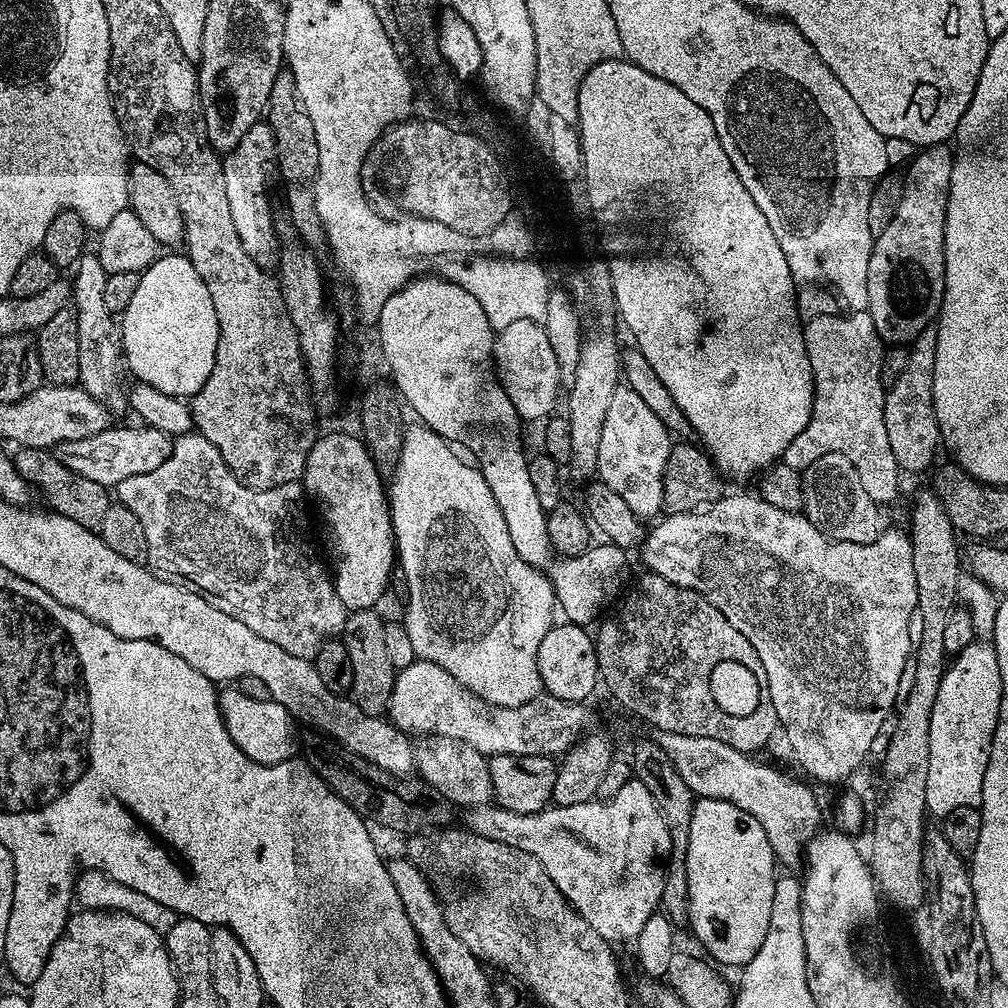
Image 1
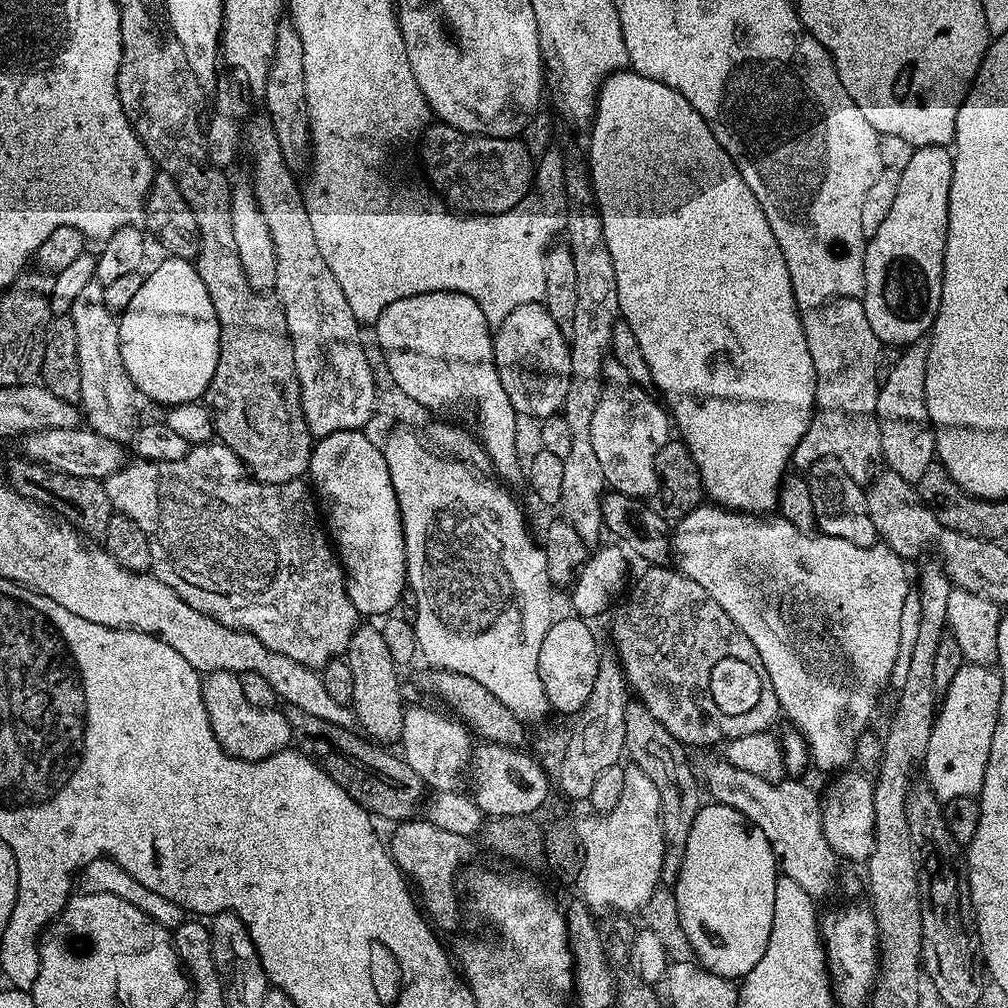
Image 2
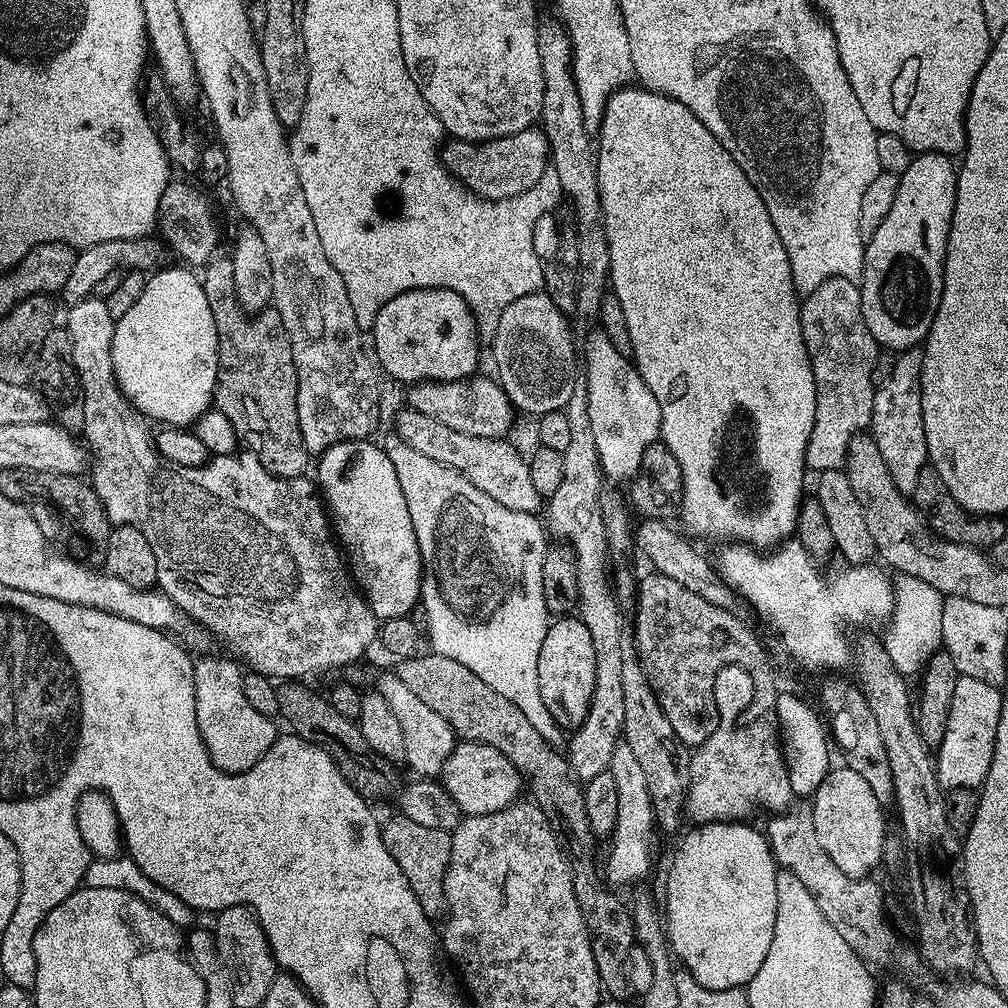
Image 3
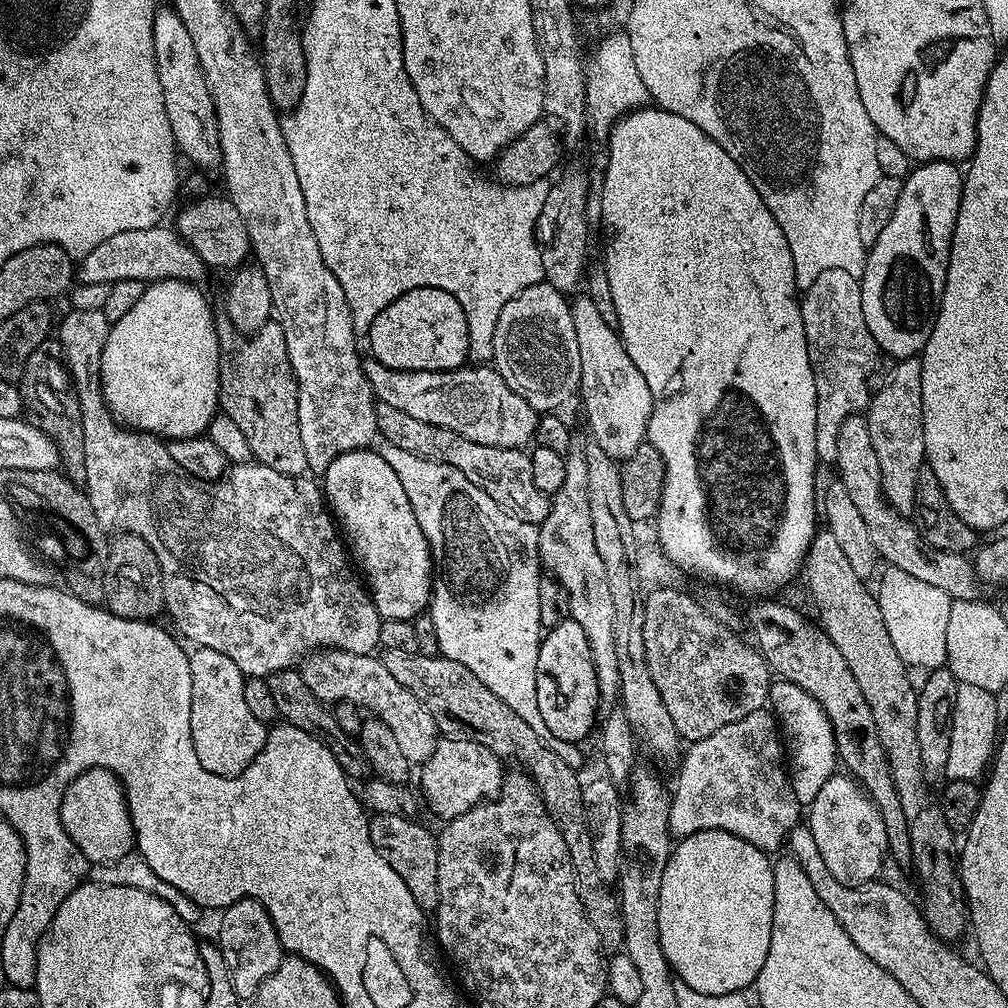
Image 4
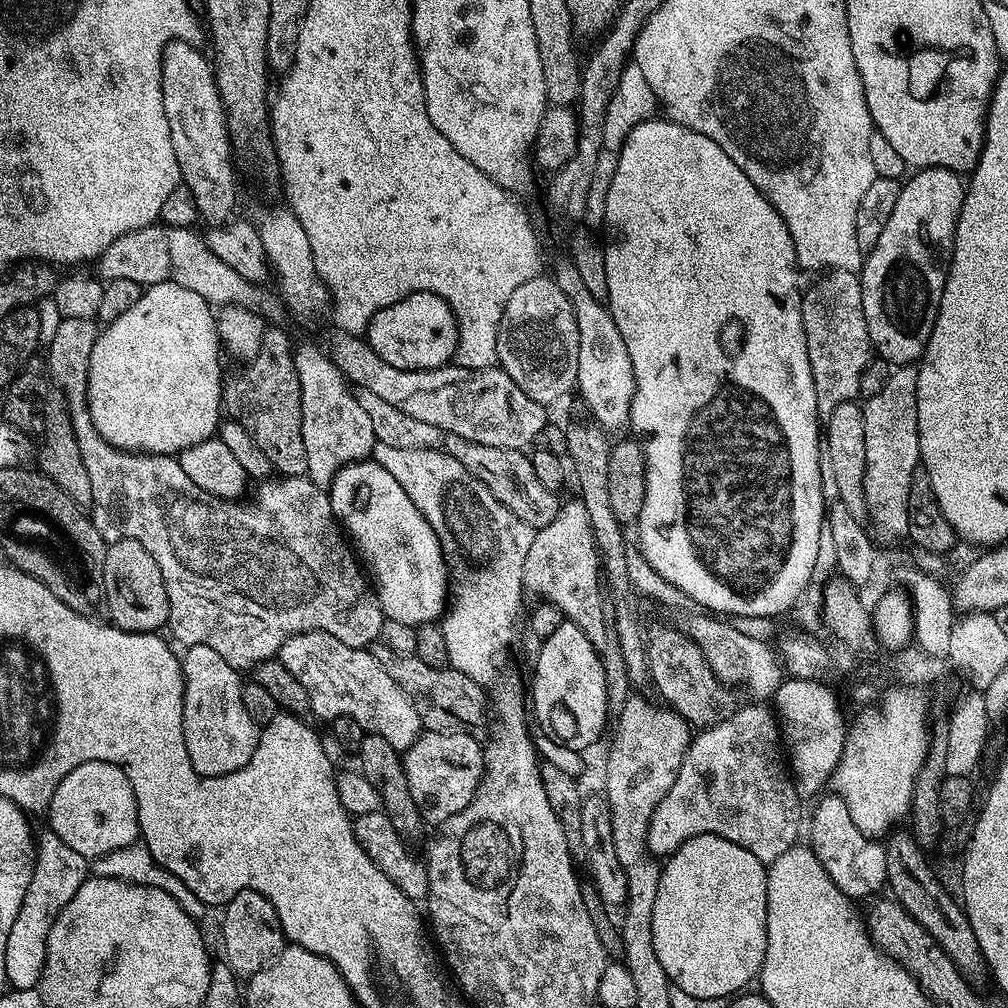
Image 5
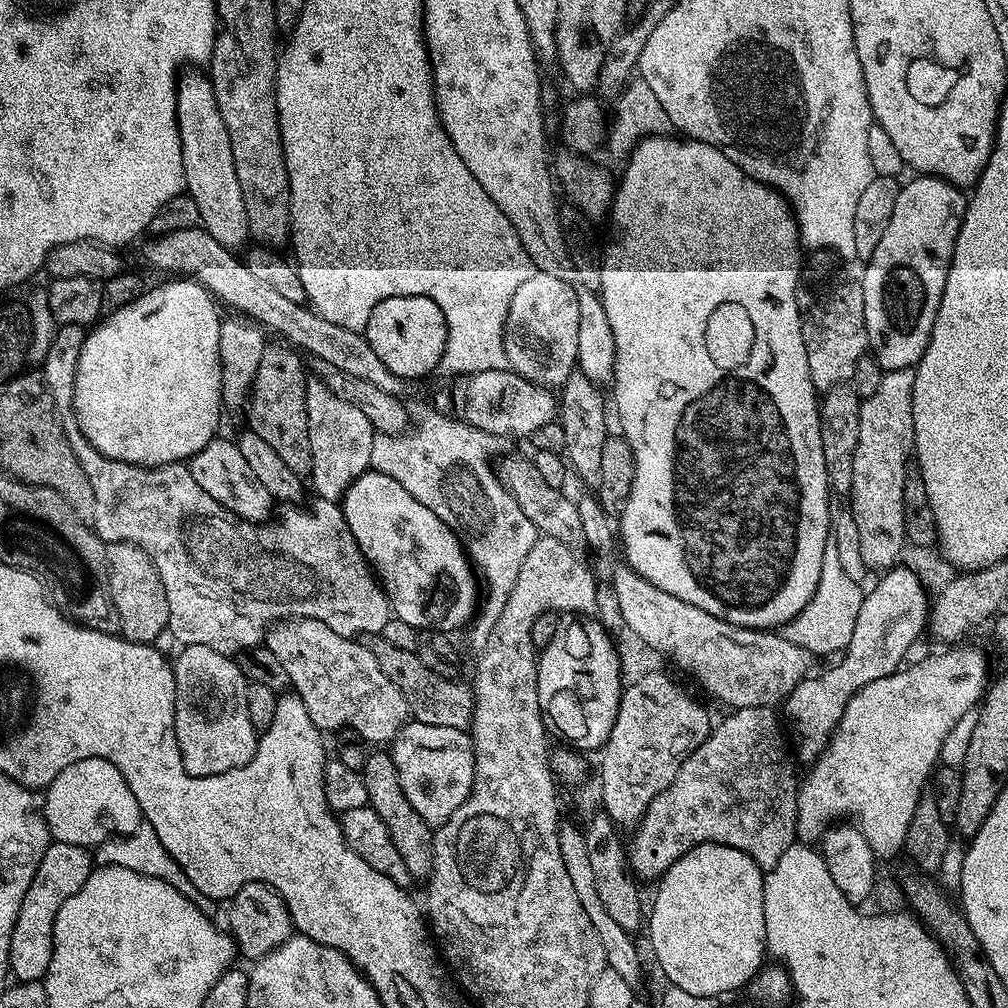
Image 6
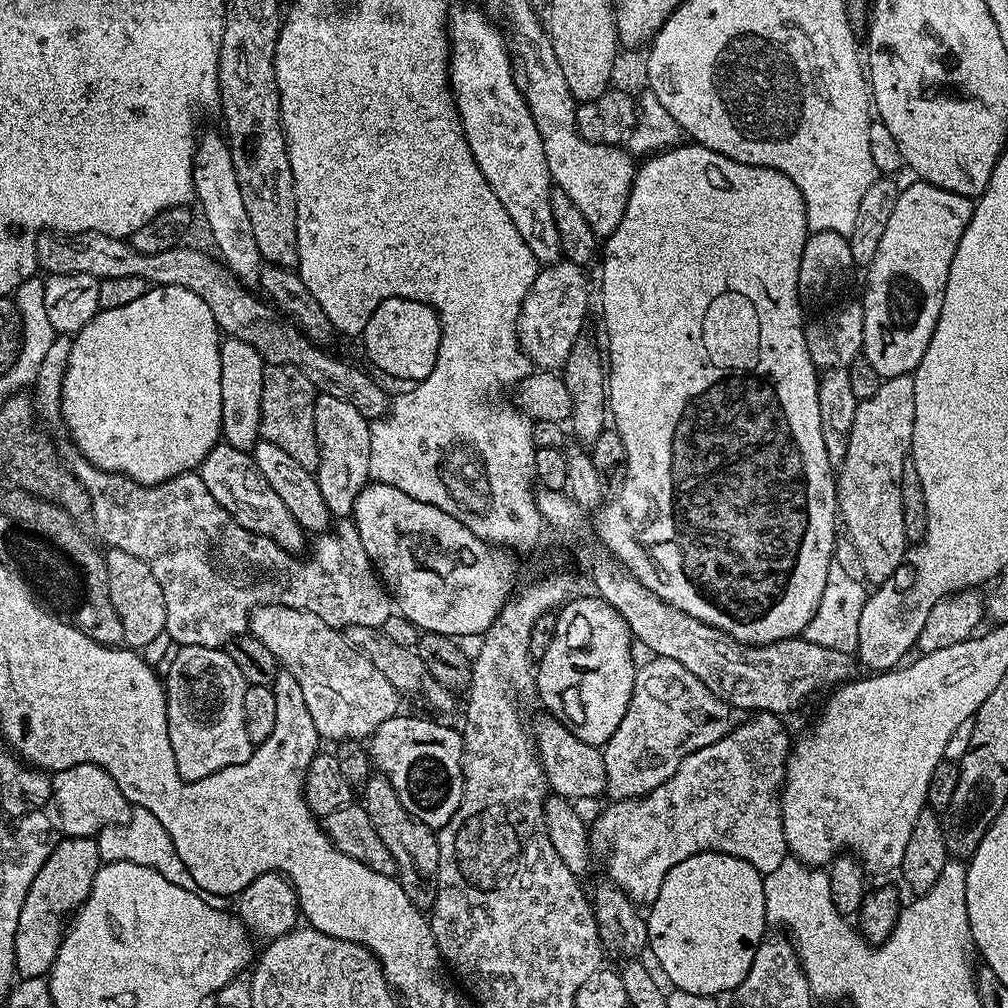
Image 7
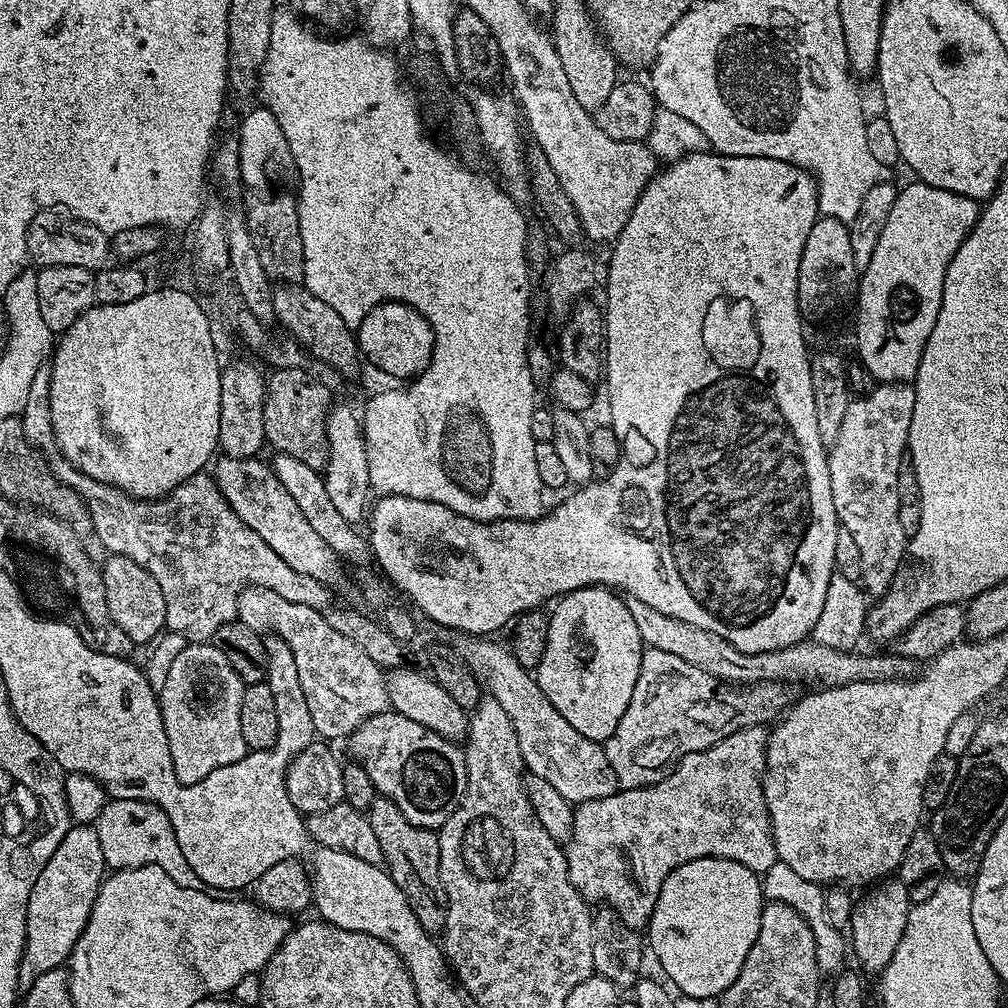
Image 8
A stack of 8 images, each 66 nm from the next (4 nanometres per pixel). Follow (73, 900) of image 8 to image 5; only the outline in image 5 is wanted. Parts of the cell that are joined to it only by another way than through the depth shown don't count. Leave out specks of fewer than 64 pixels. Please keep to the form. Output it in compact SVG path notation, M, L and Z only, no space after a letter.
M44 830L41 836L39 833L26 898L22 898L18 918L14 918L14 926L10 926L10 938L6 938L6 978L13 989L36 988L39 985L50 926L54 926L54 918L58 918L62 906L66 906L69 896L76 893L84 879L86 859L82 854L66 846L58 834L51 830Z

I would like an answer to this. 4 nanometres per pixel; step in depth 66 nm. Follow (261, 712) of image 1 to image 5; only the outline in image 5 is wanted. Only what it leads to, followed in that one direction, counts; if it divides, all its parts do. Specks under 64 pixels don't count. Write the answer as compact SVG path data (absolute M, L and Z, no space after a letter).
M194 644L185 652L188 653L182 656L182 730L186 754L190 754L192 769L199 776L225 776L254 758L254 750L260 744L260 728L250 714L246 714L246 706L242 706L241 673L232 668L218 650L210 650L210 646Z

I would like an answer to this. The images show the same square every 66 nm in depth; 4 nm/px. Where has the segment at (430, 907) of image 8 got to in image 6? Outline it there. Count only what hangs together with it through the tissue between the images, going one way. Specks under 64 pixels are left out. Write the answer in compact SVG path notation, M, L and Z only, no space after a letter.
M384 750L369 751L362 769L366 794L368 795L367 807L382 818L386 830L390 832L390 839L394 846L398 846L398 854L402 854L402 862L406 862L406 870L410 870L413 881L427 881L432 873L432 844L433 829L410 806L406 793L402 790L402 782L398 782L398 770L394 766L391 755Z

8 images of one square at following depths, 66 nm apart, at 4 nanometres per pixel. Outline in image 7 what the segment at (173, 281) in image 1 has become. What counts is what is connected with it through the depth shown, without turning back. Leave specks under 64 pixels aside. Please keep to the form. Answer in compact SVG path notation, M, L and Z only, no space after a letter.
M152 286L142 298L126 306L106 308L96 313L96 317L82 330L72 336L70 362L62 378L62 421L68 427L67 435L80 453L94 466L107 472L123 472L140 484L161 484L170 478L199 469L200 464L210 454L214 445L221 443L220 427L222 426L222 370L220 369L220 341L222 333L214 322L214 314L194 290L182 286Z

